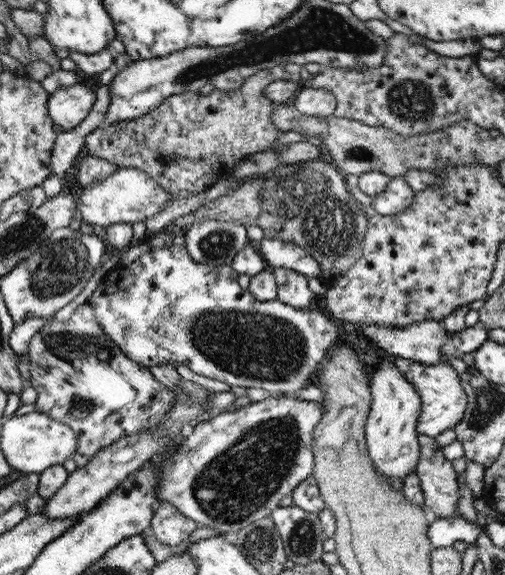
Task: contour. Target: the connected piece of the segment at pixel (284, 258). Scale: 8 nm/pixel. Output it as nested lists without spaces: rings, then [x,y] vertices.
[[[263,238],[260,240],[260,246],[263,259],[274,268],[293,269],[307,278],[318,278],[322,272],[319,261],[295,243]]]

